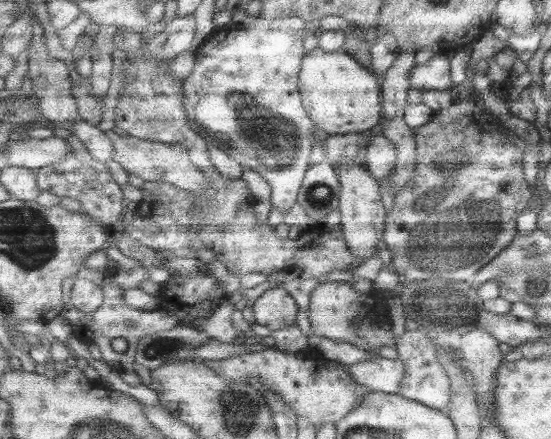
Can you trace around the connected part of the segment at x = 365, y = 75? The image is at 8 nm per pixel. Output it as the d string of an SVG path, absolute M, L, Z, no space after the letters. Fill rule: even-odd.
M314 50L306 54L300 74L300 92L304 106L308 106L308 114L312 114L316 126L328 136L370 132L384 120L384 88L378 74L360 64L346 50Z

